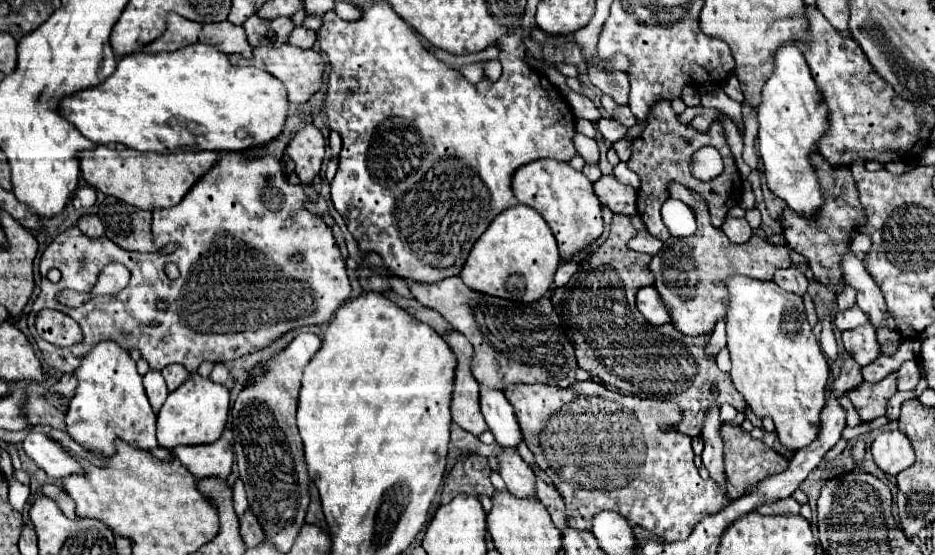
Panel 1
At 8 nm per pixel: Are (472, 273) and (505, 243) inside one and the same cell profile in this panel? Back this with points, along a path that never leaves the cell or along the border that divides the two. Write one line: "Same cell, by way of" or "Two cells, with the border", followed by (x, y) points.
Same cell, by way of (487, 255)

